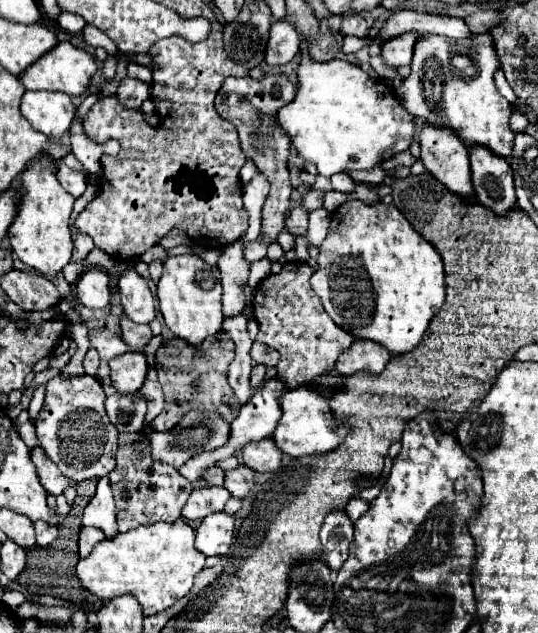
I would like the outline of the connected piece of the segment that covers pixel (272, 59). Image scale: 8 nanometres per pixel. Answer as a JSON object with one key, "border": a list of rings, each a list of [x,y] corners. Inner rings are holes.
{"border":[[[275,21],[271,25],[269,41],[265,47],[265,63],[271,67],[289,63],[297,55],[299,43],[301,39],[295,27],[291,27],[287,21]]]}

